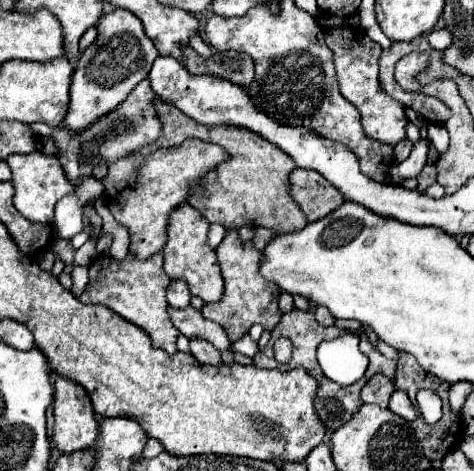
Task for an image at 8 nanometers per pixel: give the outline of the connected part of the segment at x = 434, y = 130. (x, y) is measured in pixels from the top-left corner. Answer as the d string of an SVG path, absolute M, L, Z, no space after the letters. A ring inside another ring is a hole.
M429 123L427 133L439 154L444 153L449 145L449 134L444 125Z

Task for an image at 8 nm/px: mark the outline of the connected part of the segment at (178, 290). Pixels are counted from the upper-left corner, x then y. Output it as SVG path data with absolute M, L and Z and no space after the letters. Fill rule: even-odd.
M182 278L170 280L170 286L166 288L166 300L172 308L186 308L190 306L190 292L188 284L184 284Z

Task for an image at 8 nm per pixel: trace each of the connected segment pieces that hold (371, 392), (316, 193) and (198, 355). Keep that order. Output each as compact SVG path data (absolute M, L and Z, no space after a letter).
M376 374L362 388L362 402L370 402L370 404L376 404L380 408L388 408L388 400L390 400L394 390L396 388L394 388L390 378L386 378L384 374Z
M294 168L288 176L288 182L290 196L306 214L308 222L328 216L344 202L342 194L316 170Z
M192 338L190 340L190 352L194 354L194 358L200 362L200 364L220 364L220 352L208 342L208 340L202 340L202 338Z

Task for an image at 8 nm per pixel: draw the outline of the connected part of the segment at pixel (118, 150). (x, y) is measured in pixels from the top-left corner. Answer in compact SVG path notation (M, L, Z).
M144 78L116 110L102 116L94 126L86 128L82 134L70 134L64 128L50 128L40 122L28 124L28 128L40 136L54 136L56 146L60 148L60 154L58 154L60 164L62 164L68 180L72 184L76 184L78 180L92 174L92 168L100 162L100 158L104 158L106 162L116 162L116 160L124 158L126 154L152 144L160 136L160 120L156 116L156 110L152 110L154 96L156 94L150 88L150 80Z

